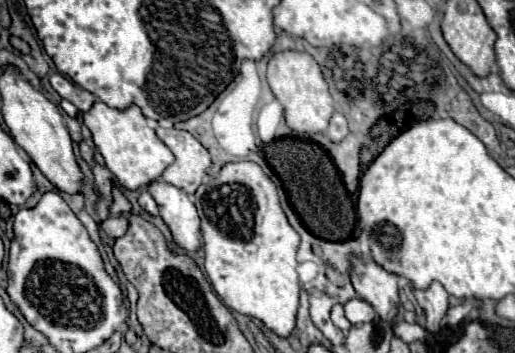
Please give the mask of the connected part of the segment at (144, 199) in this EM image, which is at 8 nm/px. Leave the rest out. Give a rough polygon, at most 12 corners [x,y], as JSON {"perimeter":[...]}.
{"perimeter":[[147,191],[139,195],[141,205],[149,215],[159,215],[157,203]]}

